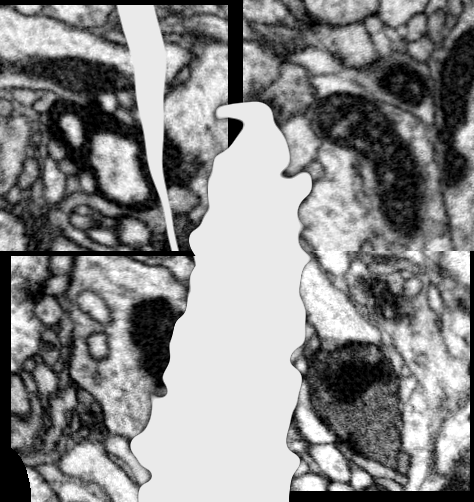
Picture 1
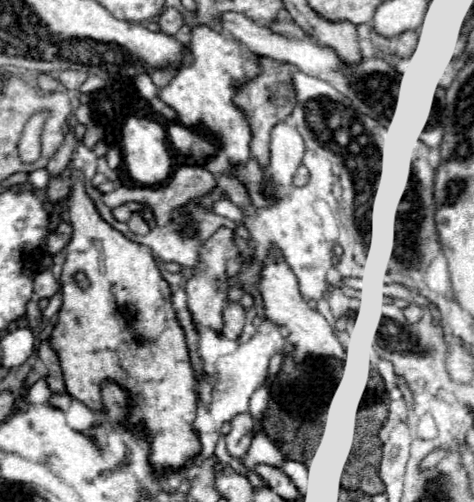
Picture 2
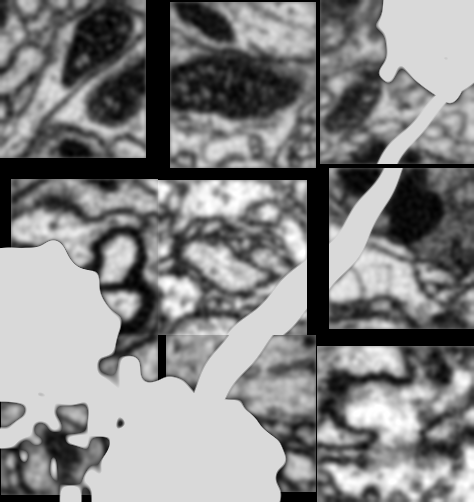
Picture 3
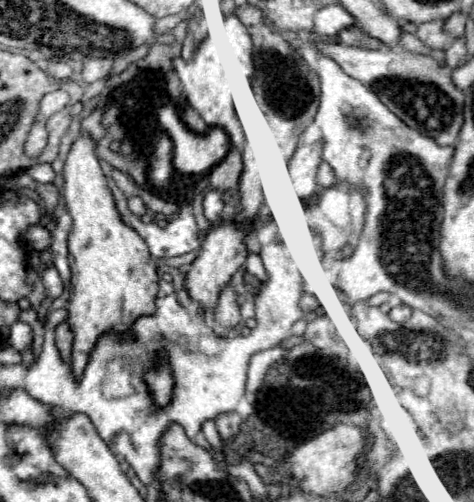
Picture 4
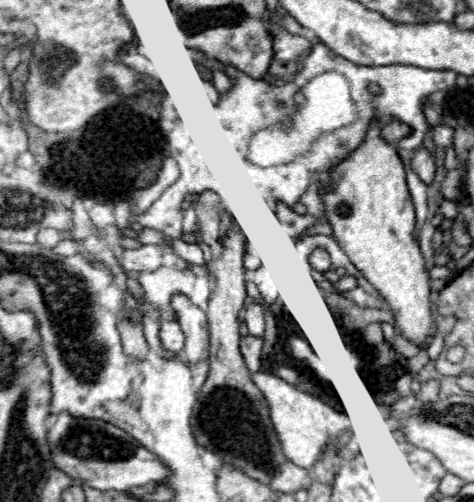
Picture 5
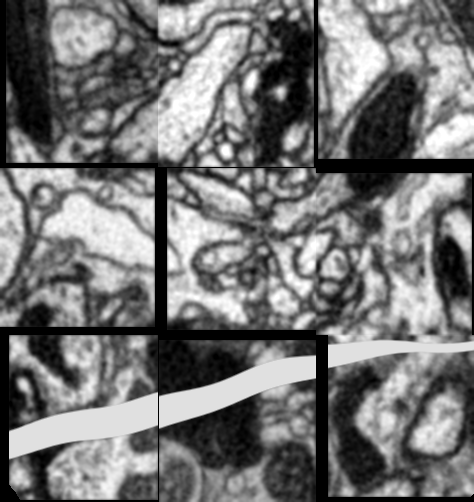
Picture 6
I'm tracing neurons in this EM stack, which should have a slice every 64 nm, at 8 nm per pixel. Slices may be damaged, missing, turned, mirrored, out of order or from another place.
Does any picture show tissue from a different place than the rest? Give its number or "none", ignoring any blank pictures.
none

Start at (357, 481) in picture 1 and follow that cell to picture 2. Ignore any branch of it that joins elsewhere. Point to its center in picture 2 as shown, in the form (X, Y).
(294, 469)

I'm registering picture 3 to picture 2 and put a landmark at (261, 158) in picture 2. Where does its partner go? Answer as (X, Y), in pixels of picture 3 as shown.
(157, 203)

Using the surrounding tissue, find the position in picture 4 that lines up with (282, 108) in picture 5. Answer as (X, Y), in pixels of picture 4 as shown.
(159, 378)

